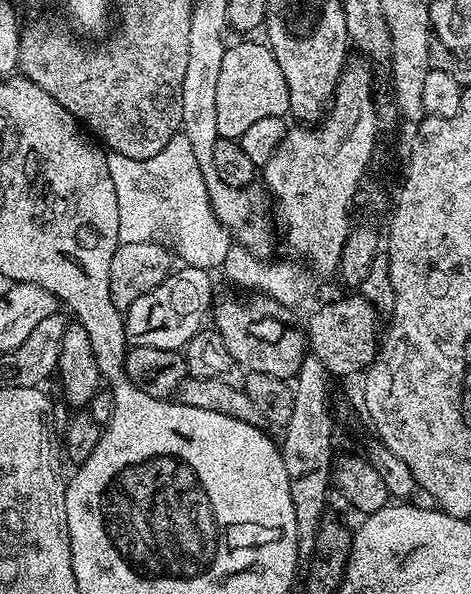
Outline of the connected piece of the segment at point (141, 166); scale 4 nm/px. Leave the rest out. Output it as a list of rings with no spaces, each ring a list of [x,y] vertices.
[[[184,134],[172,137],[161,152],[146,159],[108,154],[110,176],[114,183],[115,196],[118,198],[119,240],[120,243],[167,242],[175,255],[183,259],[185,265],[212,272],[215,271],[214,268],[218,270],[223,267],[232,247],[232,238],[213,212],[199,153],[195,143],[191,143],[187,138]]]

